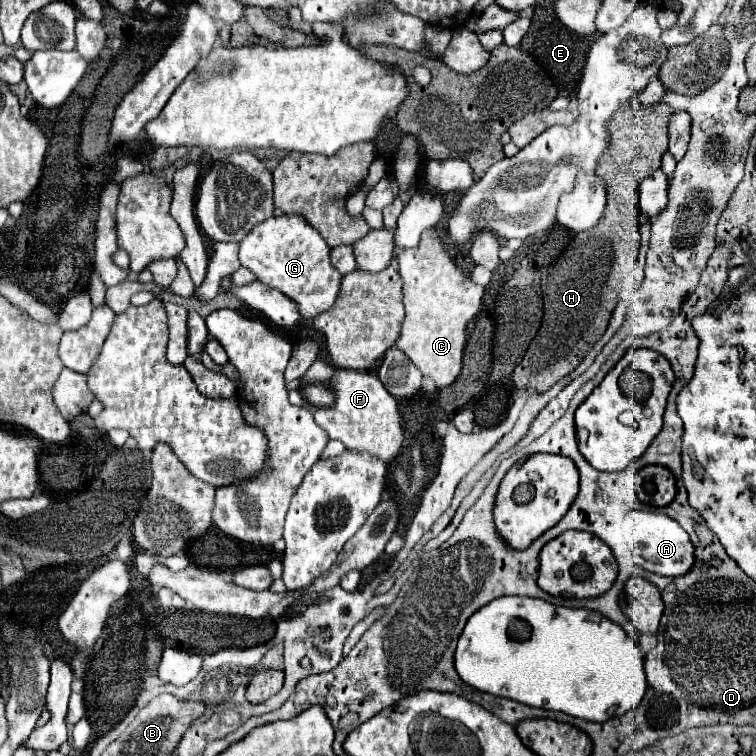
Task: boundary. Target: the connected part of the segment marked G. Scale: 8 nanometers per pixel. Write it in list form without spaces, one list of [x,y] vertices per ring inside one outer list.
[[[282,214],[256,224],[240,242],[240,264],[256,274],[256,280],[280,290],[294,300],[302,316],[318,316],[328,310],[340,288],[342,276],[332,268],[330,246],[304,216]]]

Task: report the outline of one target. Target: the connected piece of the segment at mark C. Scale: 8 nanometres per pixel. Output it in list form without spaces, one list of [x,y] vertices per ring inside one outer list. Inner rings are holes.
[[[428,228],[428,232],[420,238],[420,244],[398,252],[396,260],[398,272],[404,280],[406,308],[406,318],[396,348],[400,348],[424,376],[432,378],[438,388],[450,386],[462,370],[464,346],[468,338],[466,328],[482,306],[484,288],[474,284],[470,276],[456,266],[436,228]]]

